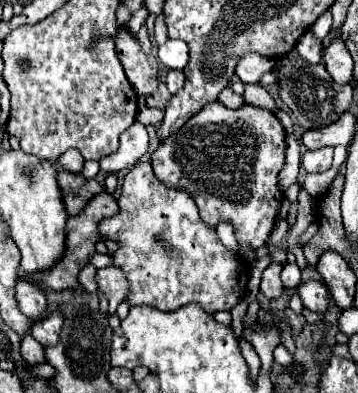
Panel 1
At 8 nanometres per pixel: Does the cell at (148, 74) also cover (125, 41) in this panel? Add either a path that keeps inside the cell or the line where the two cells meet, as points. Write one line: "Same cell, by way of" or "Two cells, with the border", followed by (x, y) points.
Same cell, by way of (138, 56)

